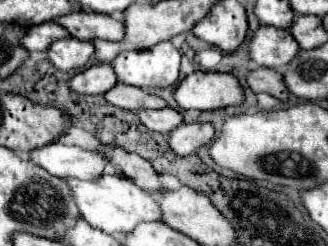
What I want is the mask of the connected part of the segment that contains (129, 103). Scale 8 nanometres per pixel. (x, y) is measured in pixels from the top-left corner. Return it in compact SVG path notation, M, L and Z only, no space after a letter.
M118 83L114 89L104 93L104 97L112 105L122 107L122 109L130 109L130 111L138 111L138 109L164 109L164 107L168 107L168 103L162 97L150 95L148 91L144 91L140 87L122 85L122 83Z

